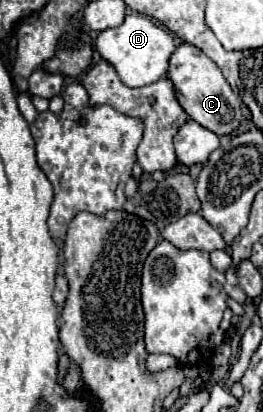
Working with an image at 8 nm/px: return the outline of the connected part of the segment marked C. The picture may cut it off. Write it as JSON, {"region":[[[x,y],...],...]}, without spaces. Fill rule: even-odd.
{"region":[[[179,44],[177,50],[173,52],[173,58],[169,60],[169,78],[175,84],[175,92],[181,108],[189,114],[191,120],[199,122],[203,128],[219,136],[231,134],[239,128],[243,120],[241,100],[231,90],[229,82],[223,78],[219,66],[211,58],[207,58],[199,48],[195,48],[193,44]]]}

